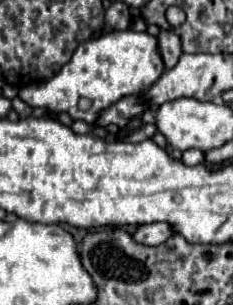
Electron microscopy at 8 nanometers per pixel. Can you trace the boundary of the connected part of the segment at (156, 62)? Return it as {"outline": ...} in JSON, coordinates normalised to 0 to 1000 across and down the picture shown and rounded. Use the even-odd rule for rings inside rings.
{"outline":[[[468,102],[433,121],[382,128],[348,141],[305,200],[210,266],[176,279],[116,279],[82,298],[82,318],[133,344],[133,351],[193,351],[236,370],[296,370],[313,390],[365,397],[408,413],[425,390],[425,370],[485,338],[502,338],[519,318],[571,311],[571,305],[622,305],[708,233],[700,193],[682,180],[674,121],[639,108],[597,102]],[[348,318],[373,318],[399,331],[399,351],[382,364],[339,364],[330,338]]]}

